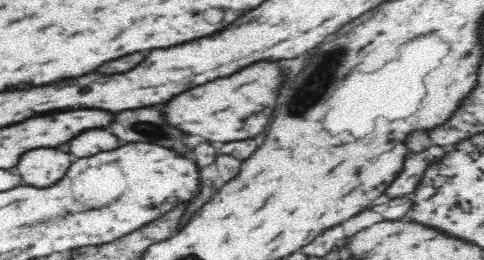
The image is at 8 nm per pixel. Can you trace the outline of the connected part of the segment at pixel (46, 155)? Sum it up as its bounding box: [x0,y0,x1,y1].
[16,148,78,188]

